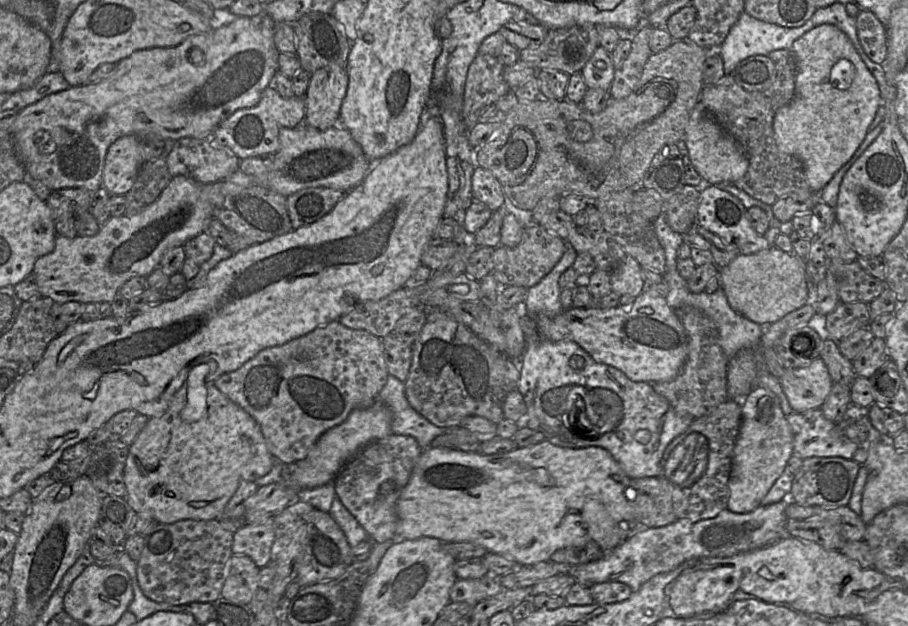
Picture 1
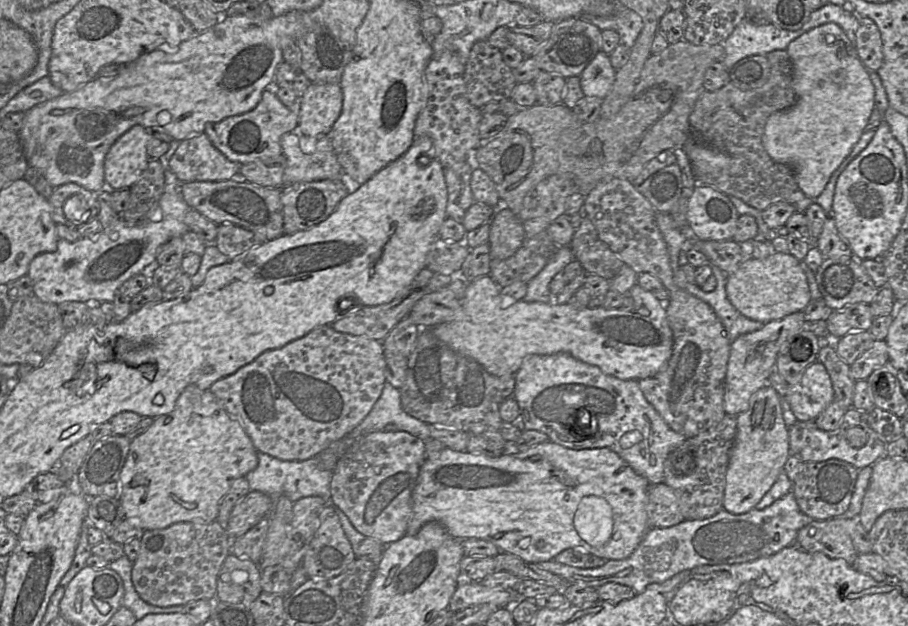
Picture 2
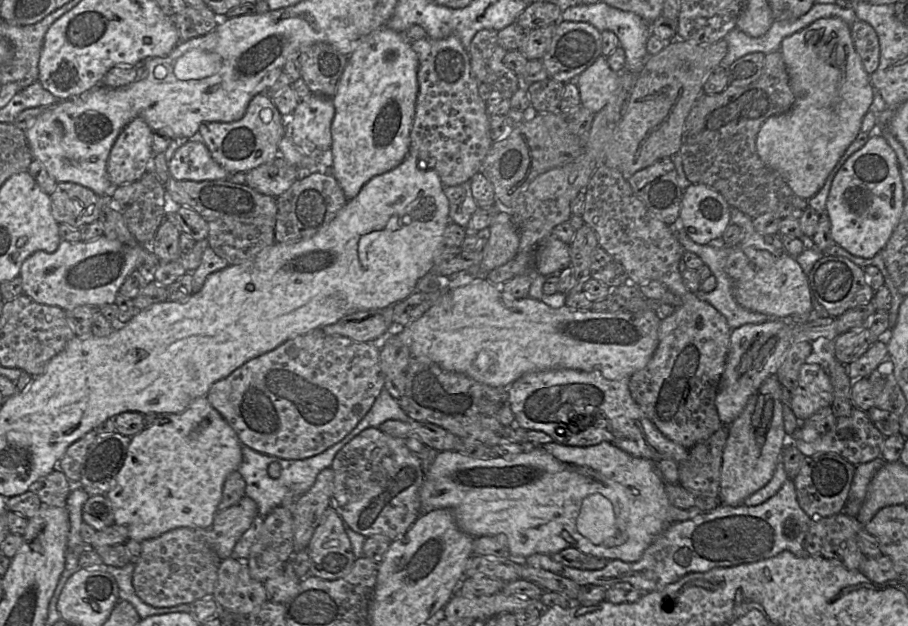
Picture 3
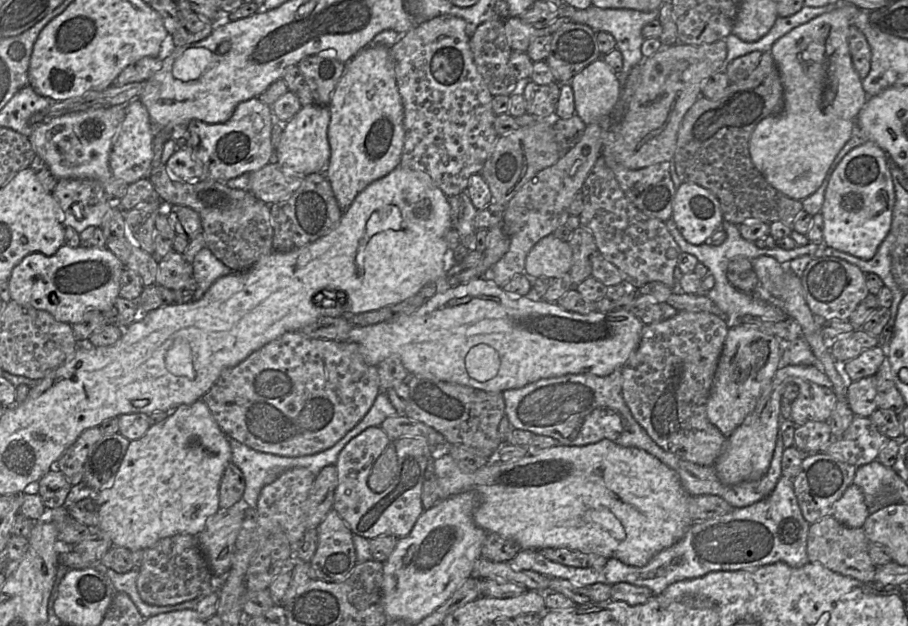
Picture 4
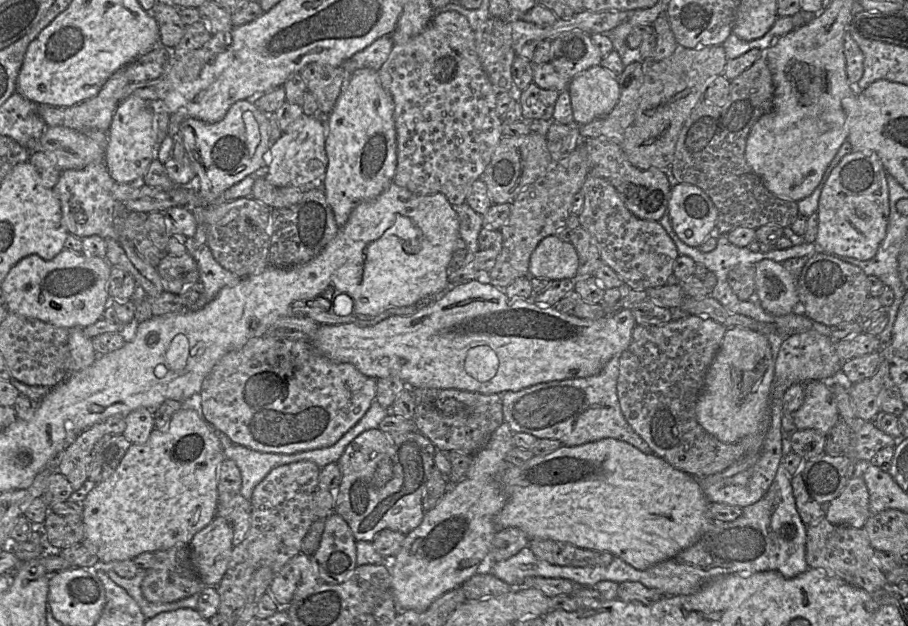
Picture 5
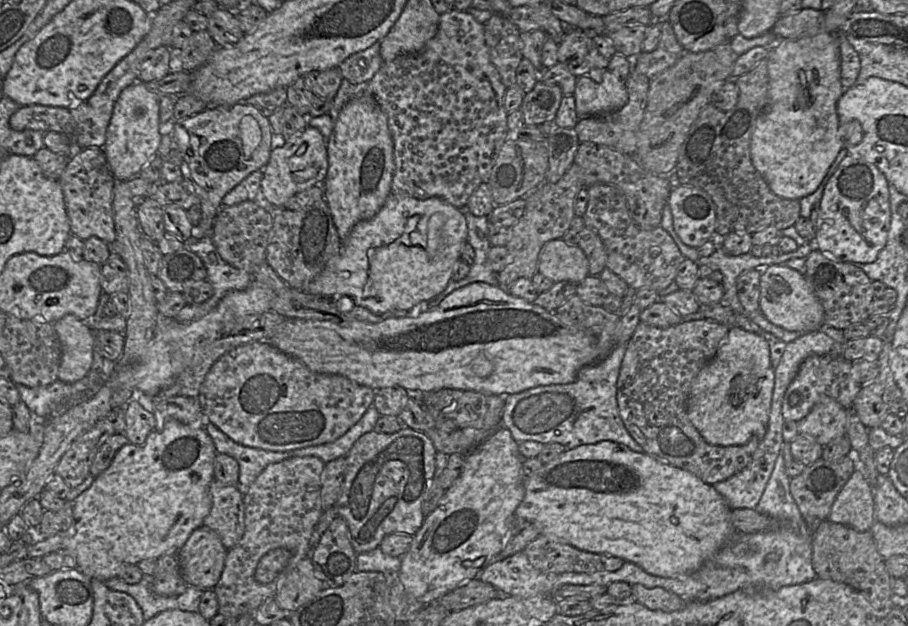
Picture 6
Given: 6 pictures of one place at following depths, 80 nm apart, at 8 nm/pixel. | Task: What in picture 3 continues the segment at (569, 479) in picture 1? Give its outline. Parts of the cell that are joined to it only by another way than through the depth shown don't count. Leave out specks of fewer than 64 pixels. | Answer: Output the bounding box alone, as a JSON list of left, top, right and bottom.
[420,441,669,562]

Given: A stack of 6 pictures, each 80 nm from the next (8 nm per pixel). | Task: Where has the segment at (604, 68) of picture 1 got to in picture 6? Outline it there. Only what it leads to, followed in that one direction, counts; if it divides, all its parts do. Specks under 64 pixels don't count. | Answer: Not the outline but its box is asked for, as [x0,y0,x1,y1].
[573,70,628,119]

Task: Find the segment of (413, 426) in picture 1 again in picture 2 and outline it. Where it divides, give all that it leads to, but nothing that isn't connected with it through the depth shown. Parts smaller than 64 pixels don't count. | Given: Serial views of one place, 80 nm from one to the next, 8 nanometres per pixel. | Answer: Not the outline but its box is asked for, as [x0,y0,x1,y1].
[347,382,430,441]

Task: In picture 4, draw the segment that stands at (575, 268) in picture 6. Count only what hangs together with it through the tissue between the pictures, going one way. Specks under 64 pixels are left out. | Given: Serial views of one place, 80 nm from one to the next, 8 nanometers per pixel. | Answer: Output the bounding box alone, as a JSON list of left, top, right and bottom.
[524,233,572,278]

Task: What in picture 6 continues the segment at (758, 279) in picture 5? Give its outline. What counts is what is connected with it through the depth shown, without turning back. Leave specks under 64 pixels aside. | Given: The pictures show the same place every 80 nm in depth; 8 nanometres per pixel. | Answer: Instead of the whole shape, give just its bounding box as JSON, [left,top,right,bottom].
[760,265,824,331]

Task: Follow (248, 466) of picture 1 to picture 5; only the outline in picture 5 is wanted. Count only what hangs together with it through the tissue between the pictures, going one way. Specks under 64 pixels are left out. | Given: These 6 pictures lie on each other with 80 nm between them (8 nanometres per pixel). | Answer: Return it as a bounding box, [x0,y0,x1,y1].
[82,401,225,563]

